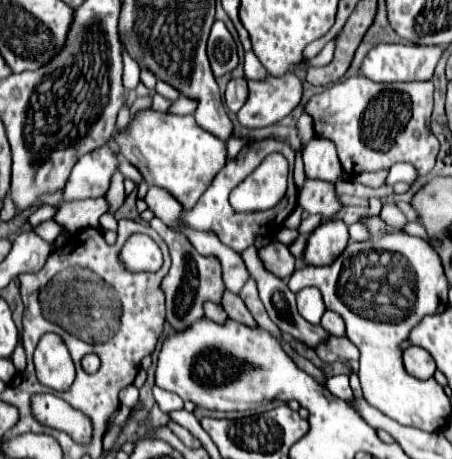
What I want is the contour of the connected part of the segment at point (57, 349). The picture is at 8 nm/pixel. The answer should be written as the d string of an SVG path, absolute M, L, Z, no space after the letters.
M47 332L41 336L35 348L35 372L43 386L53 390L67 390L75 380L75 366L69 356L69 350L61 336Z

